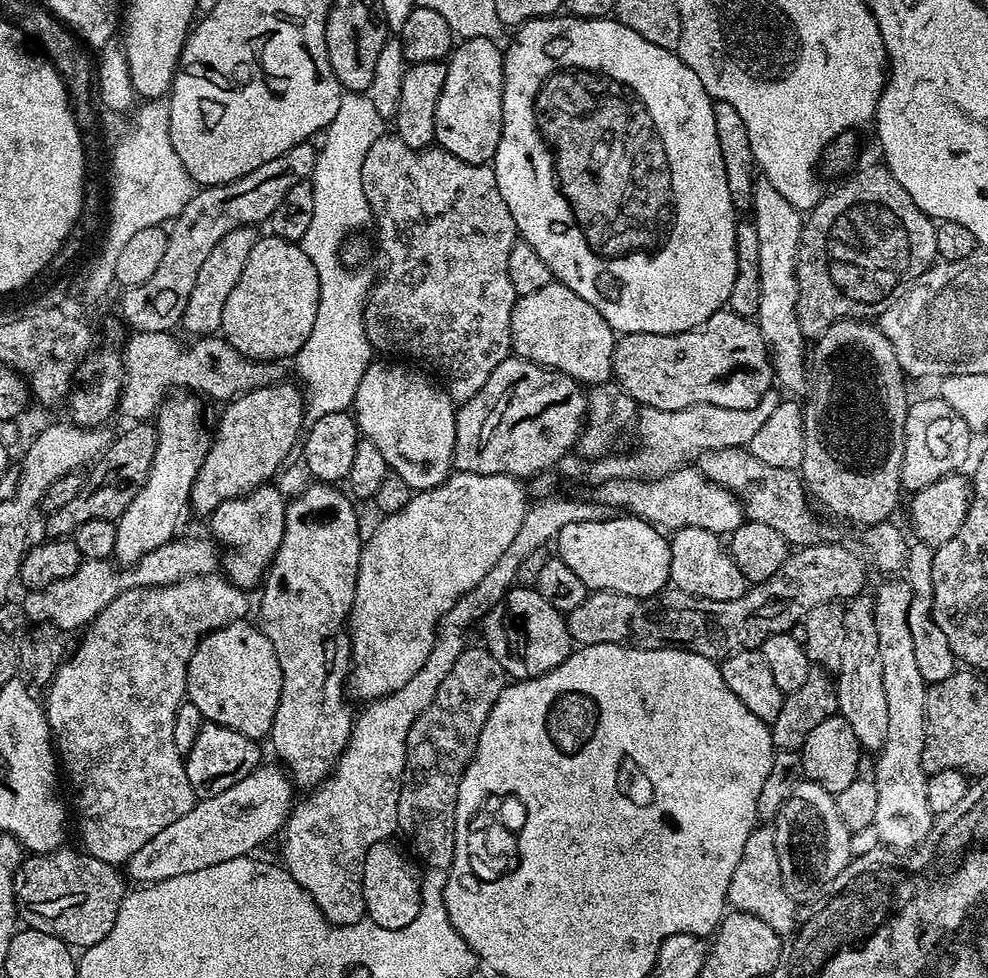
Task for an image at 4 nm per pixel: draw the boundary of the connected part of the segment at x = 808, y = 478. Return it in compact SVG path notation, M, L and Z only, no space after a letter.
M860 318L850 320L838 320L829 326L815 341L816 349L810 352L810 389L814 392L808 400L803 401L804 409L804 457L798 469L808 495L813 501L816 500L832 516L840 520L849 520L852 524L866 524L873 526L887 521L895 510L896 503L900 500L902 485L900 483L900 470L902 468L902 454L904 453L904 431L906 430L906 414L910 403L910 395L904 389L906 377L898 366L898 360L894 354L894 348L890 346L890 338L875 323L865 322Z

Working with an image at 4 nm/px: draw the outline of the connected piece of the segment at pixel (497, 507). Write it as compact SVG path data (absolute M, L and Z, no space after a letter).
M456 472L429 492L416 492L402 510L387 513L373 530L372 537L363 541L352 611L346 617L348 632L352 635L352 672L350 668L346 680L351 695L353 692L363 702L381 699L406 686L406 682L422 670L422 662L426 662L438 639L444 615L460 596L490 574L490 566L494 566L494 562L506 554L510 542L514 542L526 511L526 488L520 484L523 483L517 477L507 474L483 476Z

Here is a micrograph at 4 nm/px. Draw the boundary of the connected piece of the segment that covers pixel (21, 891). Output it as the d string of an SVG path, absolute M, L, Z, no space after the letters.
M68 847L29 855L21 863L16 872L16 910L27 927L54 934L65 944L83 950L110 934L126 895L126 876L117 865Z

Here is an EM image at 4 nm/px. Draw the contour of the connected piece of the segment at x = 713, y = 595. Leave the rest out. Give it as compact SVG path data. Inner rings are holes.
M678 528L671 533L670 580L686 594L706 598L714 602L730 602L730 598L742 598L750 585L748 579L738 570L738 566L720 544L721 537L715 532L701 528Z

